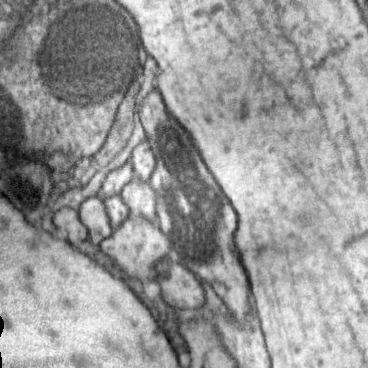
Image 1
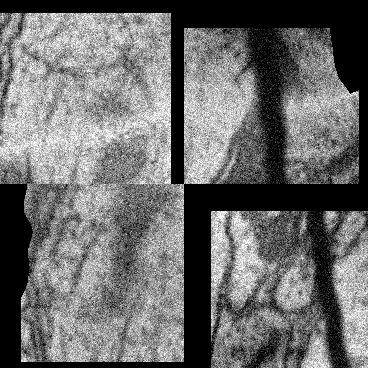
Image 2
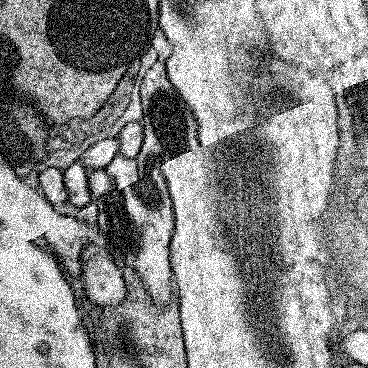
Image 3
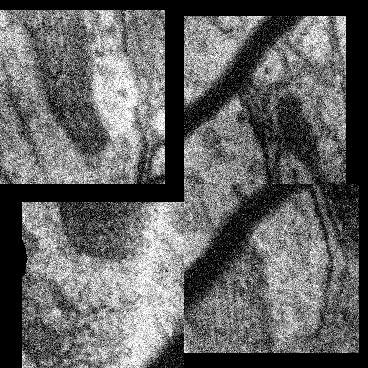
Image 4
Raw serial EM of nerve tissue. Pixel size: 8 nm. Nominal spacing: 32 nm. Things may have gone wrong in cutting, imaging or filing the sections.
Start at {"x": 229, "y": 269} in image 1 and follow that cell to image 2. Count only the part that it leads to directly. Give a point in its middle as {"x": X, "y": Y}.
{"x": 271, "y": 218}

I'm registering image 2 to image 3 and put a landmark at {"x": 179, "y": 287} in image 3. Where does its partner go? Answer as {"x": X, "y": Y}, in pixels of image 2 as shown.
{"x": 220, "y": 285}

